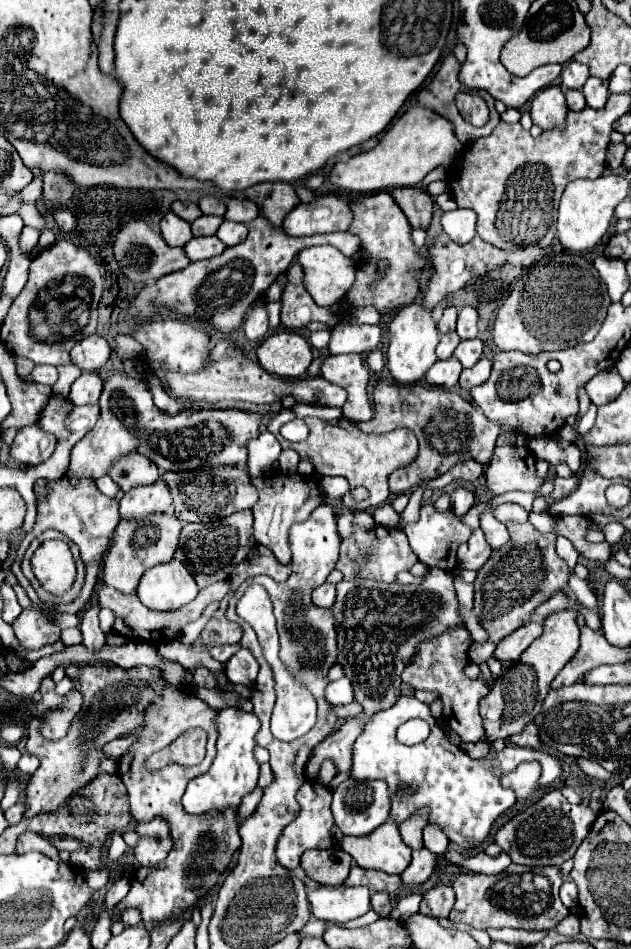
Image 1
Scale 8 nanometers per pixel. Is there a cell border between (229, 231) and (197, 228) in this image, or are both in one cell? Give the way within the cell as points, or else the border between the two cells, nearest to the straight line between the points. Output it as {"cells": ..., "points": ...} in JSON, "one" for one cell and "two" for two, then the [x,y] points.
{"cells":"two","points":[[215,235],[215,233],[218,231],[218,228],[222,225],[222,222],[224,222],[225,219]]}

